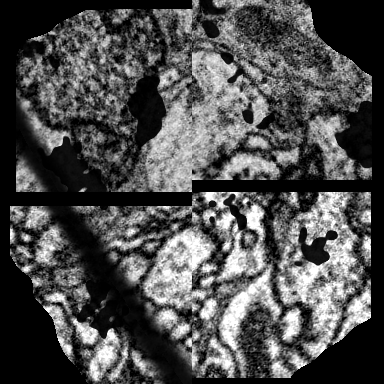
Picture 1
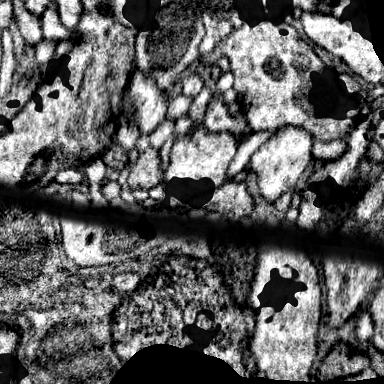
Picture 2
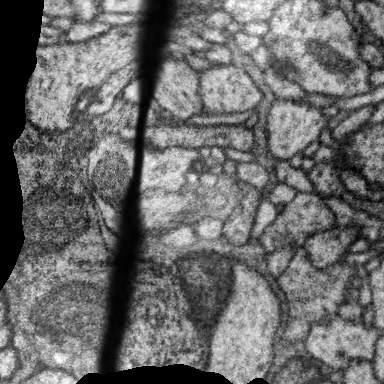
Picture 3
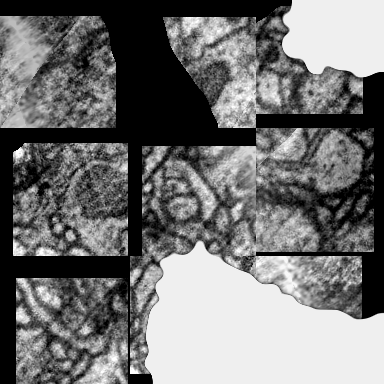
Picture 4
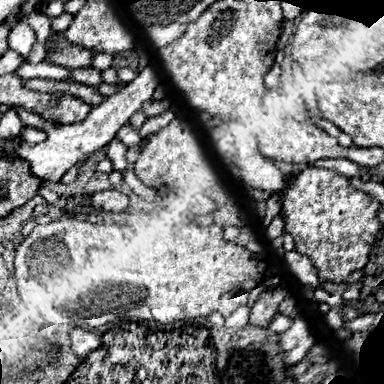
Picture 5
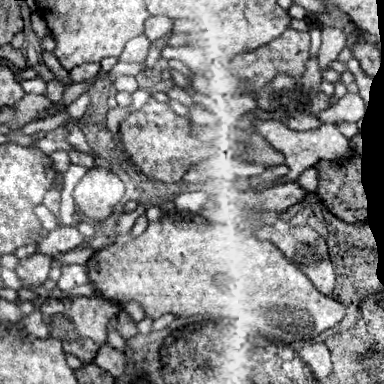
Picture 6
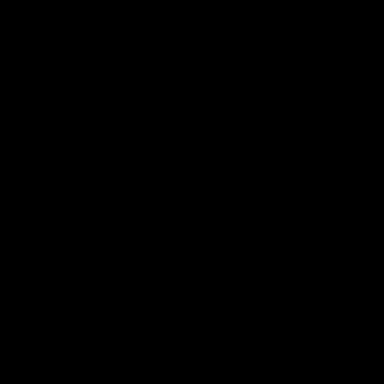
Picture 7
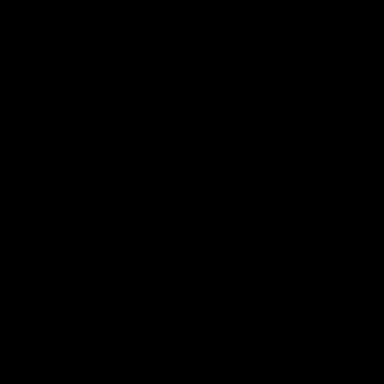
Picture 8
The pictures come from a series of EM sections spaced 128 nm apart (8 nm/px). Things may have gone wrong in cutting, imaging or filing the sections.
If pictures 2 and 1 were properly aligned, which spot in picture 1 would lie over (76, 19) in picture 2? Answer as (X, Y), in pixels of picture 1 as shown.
(355, 270)

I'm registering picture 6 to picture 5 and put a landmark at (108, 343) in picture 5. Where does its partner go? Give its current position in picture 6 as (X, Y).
(279, 353)

